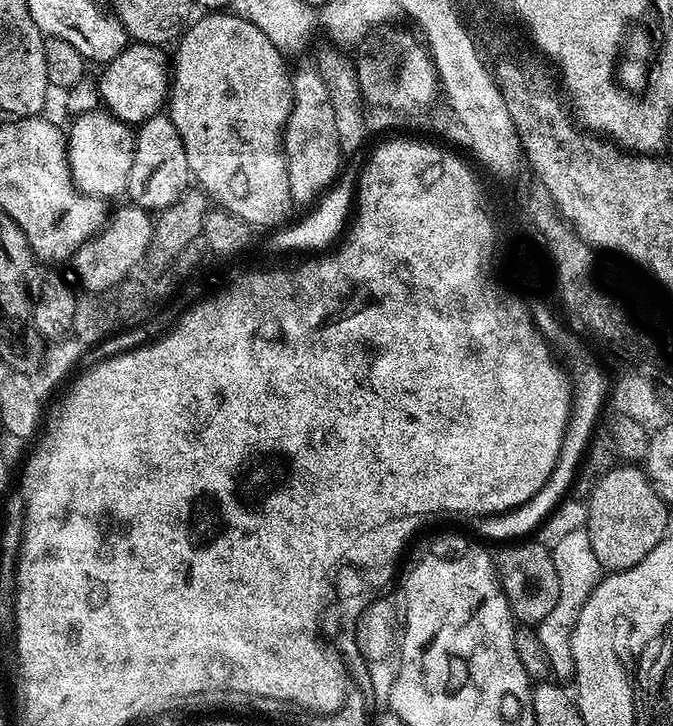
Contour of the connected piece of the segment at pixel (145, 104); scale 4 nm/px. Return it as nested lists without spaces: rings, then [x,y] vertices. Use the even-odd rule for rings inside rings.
[[[139,42],[129,43],[127,48],[118,54],[109,64],[103,65],[100,76],[100,96],[104,99],[103,107],[112,115],[129,126],[139,126],[144,124],[151,116],[161,115],[165,107],[170,91],[170,60],[164,57],[165,49],[155,44],[142,44]]]

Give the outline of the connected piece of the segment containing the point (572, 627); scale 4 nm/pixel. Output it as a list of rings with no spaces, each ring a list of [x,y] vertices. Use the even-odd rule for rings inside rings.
[[[583,531],[572,532],[566,535],[557,545],[552,546],[550,551],[554,558],[554,570],[558,570],[558,590],[560,591],[560,597],[558,598],[558,606],[554,606],[554,610],[550,610],[550,614],[546,614],[546,618],[536,628],[536,633],[546,650],[546,658],[548,659],[551,675],[557,681],[568,682],[576,675],[572,635],[576,630],[580,607],[590,598],[590,594],[596,588],[597,581],[595,579],[584,580],[586,536]]]

